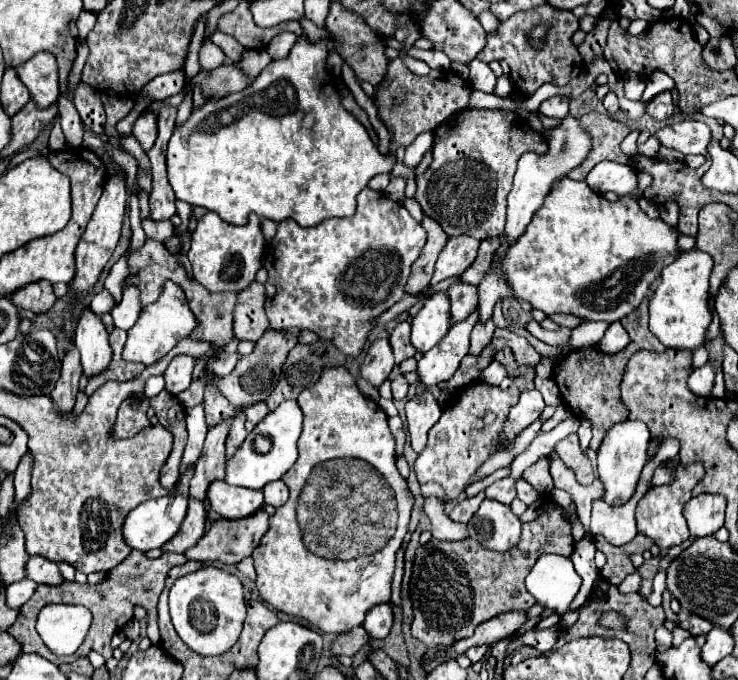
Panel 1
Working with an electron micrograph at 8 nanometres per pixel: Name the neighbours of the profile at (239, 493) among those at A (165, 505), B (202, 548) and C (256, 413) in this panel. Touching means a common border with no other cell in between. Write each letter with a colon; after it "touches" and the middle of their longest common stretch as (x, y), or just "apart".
A: apart
B: touches (243, 517)
C: apart

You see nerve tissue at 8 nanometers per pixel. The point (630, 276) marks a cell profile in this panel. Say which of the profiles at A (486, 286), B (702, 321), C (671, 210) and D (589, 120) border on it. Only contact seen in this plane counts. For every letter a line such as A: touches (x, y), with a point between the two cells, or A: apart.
A: touches (505, 279)
B: touches (675, 259)
C: touches (667, 223)
D: touches (576, 179)

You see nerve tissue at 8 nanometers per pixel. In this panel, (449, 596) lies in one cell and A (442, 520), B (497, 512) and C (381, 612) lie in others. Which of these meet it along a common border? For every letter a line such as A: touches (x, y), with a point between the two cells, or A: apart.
A: touches (449, 540)
B: touches (494, 550)
C: apart

